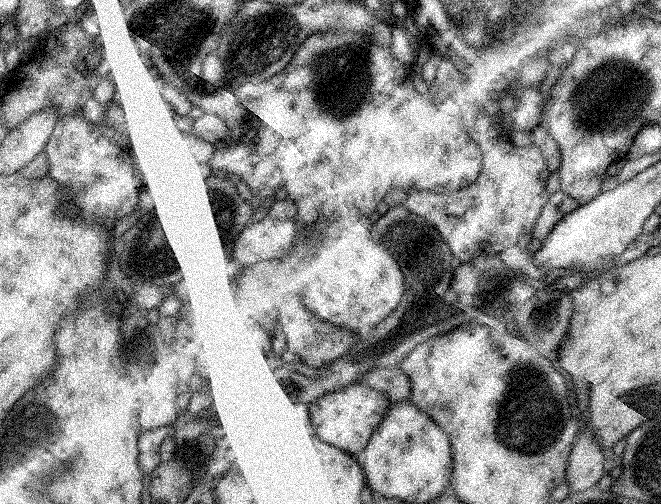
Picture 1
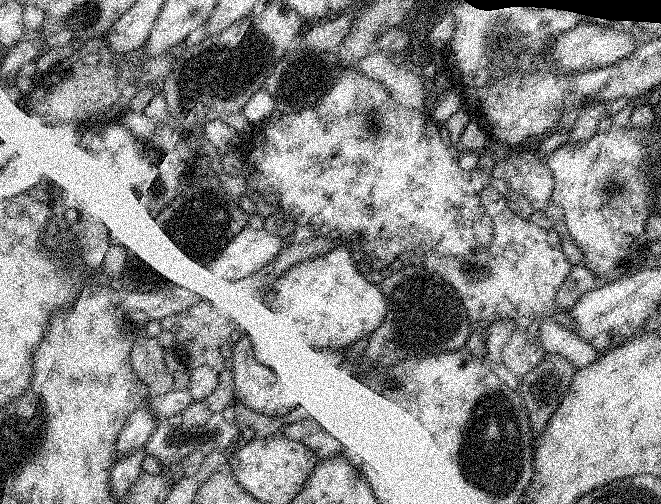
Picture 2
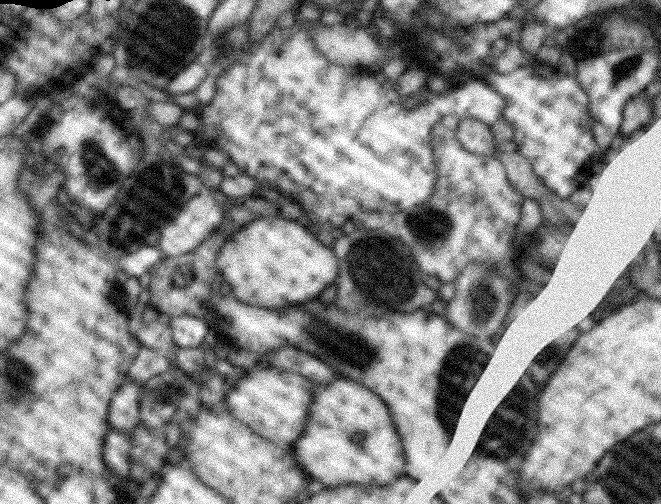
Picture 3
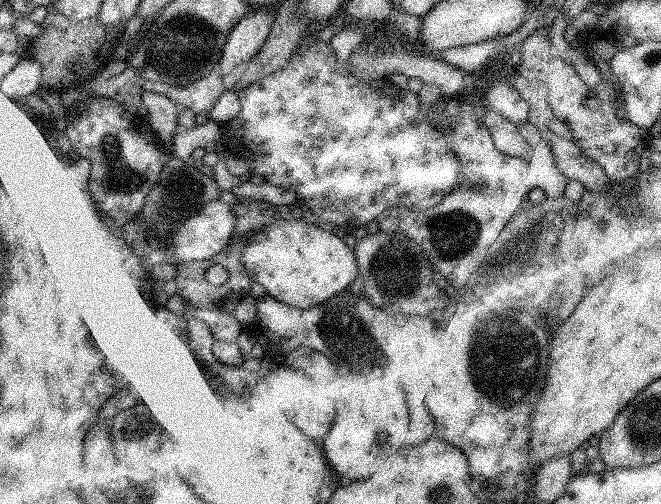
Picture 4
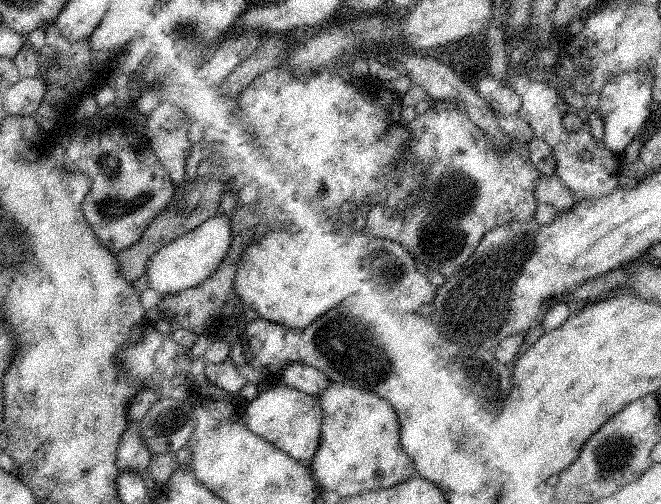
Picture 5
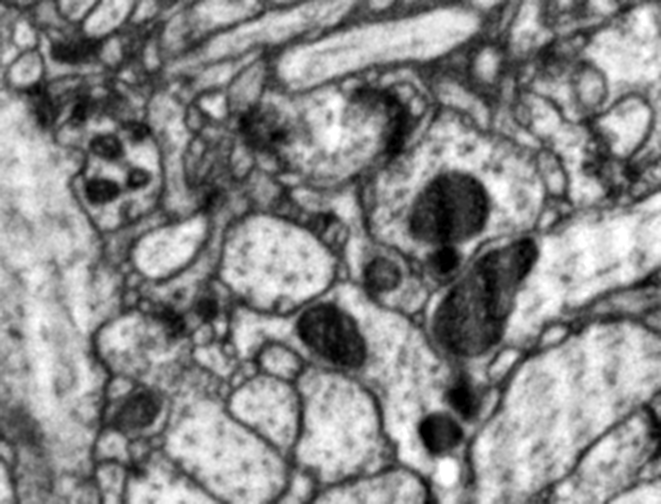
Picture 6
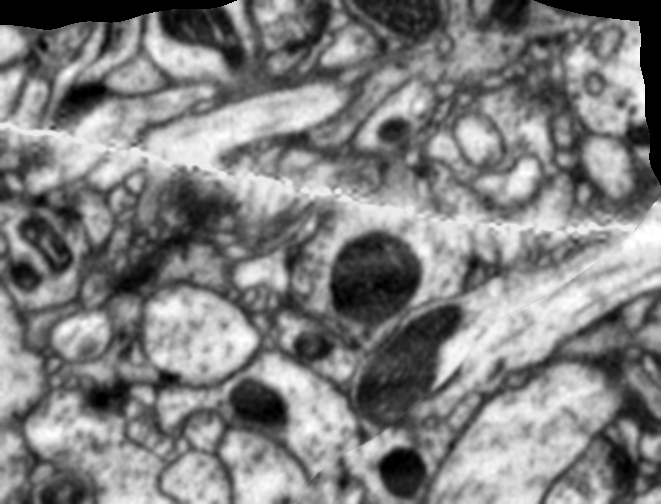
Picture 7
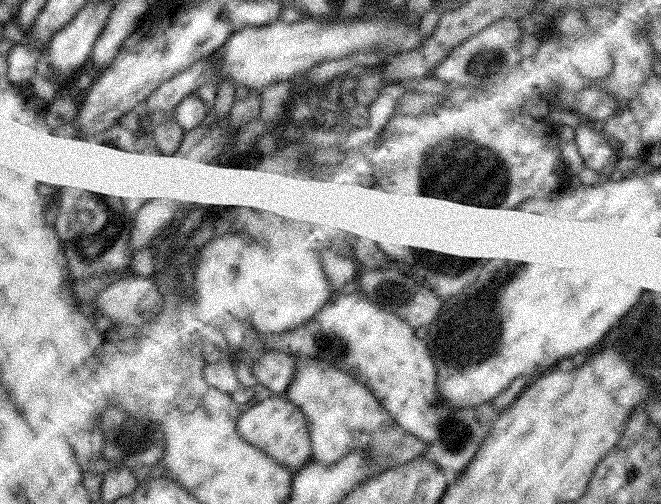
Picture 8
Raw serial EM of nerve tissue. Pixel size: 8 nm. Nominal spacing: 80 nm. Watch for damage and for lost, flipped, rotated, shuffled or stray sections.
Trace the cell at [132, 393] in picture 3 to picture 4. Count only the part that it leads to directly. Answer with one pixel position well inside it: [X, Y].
[99, 455]

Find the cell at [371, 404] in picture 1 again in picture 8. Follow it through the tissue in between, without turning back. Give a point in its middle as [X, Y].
[274, 425]

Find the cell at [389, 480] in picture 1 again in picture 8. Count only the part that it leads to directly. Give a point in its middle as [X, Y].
[344, 418]

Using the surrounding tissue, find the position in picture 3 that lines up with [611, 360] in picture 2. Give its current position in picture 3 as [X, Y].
[611, 321]

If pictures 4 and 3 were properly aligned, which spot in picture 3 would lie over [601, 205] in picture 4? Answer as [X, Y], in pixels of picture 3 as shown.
[555, 223]

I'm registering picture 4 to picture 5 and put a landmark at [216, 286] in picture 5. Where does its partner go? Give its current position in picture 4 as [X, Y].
[218, 264]

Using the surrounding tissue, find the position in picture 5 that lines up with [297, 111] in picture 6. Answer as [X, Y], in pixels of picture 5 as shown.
[289, 108]

